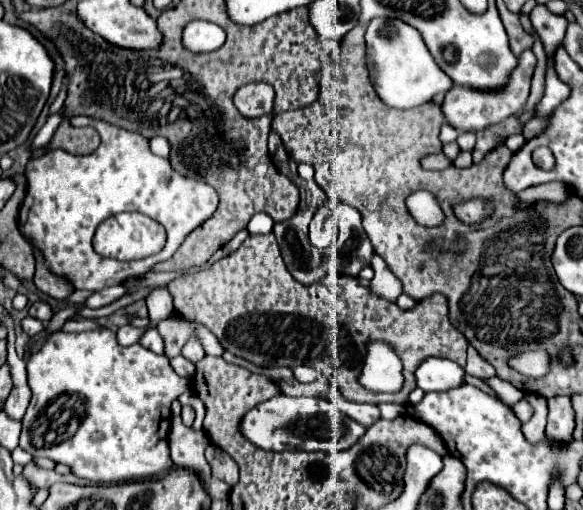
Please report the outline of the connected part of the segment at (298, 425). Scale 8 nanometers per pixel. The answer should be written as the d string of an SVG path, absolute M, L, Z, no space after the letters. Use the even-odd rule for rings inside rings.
M276 395L252 407L240 419L240 433L264 451L340 451L352 447L366 429L342 415L328 399Z

